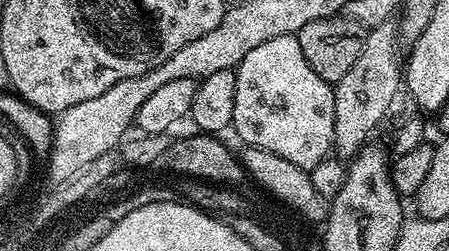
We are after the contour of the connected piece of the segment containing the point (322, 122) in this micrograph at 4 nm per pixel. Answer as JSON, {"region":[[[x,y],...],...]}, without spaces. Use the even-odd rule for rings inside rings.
{"region":[[[295,34],[290,36],[274,36],[274,40],[266,40],[266,44],[258,44],[236,67],[236,87],[234,88],[234,116],[231,129],[241,138],[244,146],[266,148],[266,152],[274,152],[274,156],[282,156],[282,160],[290,160],[290,164],[298,164],[298,168],[310,171],[318,160],[329,157],[334,150],[334,86],[322,80],[310,64],[306,64],[306,56],[302,56],[302,44],[298,44]]]}

